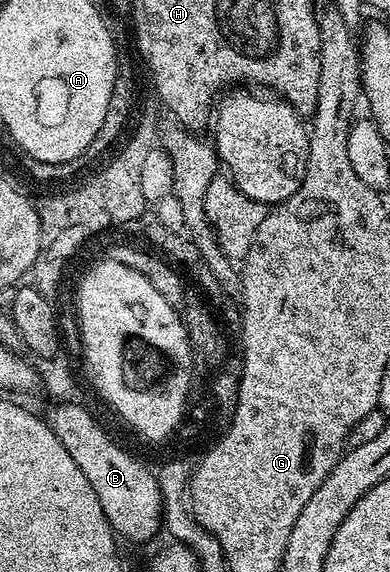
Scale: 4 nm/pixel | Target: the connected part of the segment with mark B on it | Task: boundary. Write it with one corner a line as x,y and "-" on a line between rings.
53,405
46,411
48,426
53,430
53,434
57,434
57,438
61,438
61,446
69,450
69,458
73,458
77,466
81,466
81,474
89,478
89,486
93,486
93,494
97,494
97,502
101,502
101,510
105,510
105,518
115,531
116,537
123,539
124,536
127,540
136,540
137,543
143,544
161,532
158,512
162,500
147,472
113,447
79,408

